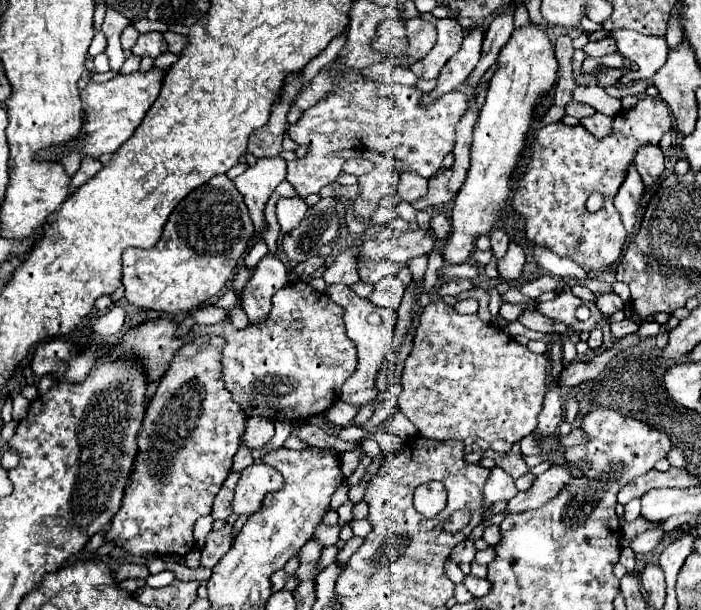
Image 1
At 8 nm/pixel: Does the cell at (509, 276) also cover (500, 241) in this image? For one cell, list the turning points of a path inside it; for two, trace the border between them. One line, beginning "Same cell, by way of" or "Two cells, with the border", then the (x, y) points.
Two cells, with the border (498, 261), (502, 260), (502, 258), (506, 256), (506, 252), (508, 251), (509, 243), (512, 238)

